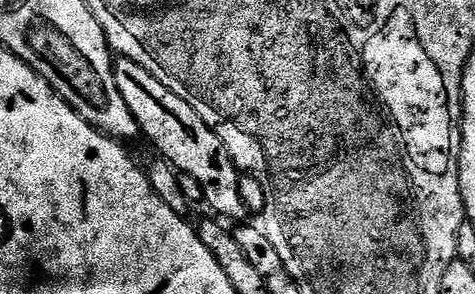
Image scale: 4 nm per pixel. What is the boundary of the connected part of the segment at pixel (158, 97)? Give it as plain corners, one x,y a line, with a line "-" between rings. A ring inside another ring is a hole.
118,57
113,71
119,92
135,116
140,133
158,149
174,169
194,176
199,182
205,204
209,204
216,215
229,218
246,217
243,196
239,196
240,171
230,158
226,146
219,136
185,100
156,80
145,68
129,58

